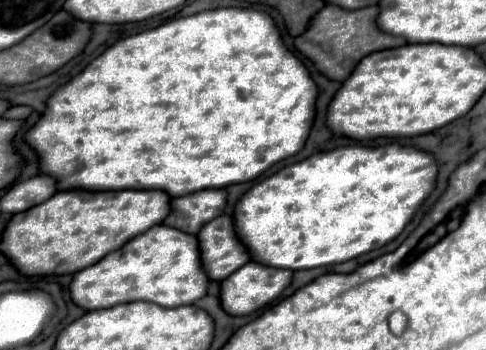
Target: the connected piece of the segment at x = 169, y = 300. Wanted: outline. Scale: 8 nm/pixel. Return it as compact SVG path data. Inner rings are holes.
M154 225L130 239L122 249L108 253L102 261L78 271L70 285L74 303L92 311L130 301L150 301L162 307L192 305L208 293L210 277L202 267L196 235L168 225Z

